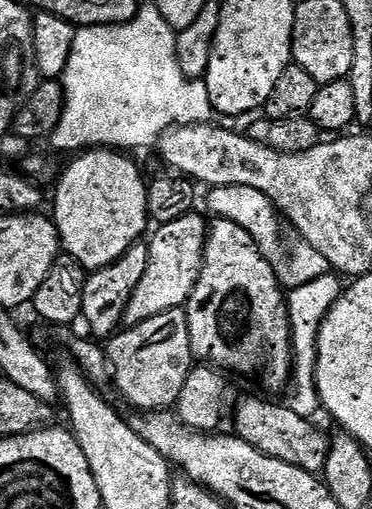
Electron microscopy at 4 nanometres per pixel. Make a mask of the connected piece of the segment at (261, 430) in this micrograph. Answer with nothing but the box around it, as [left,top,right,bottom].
[234,396,329,474]

